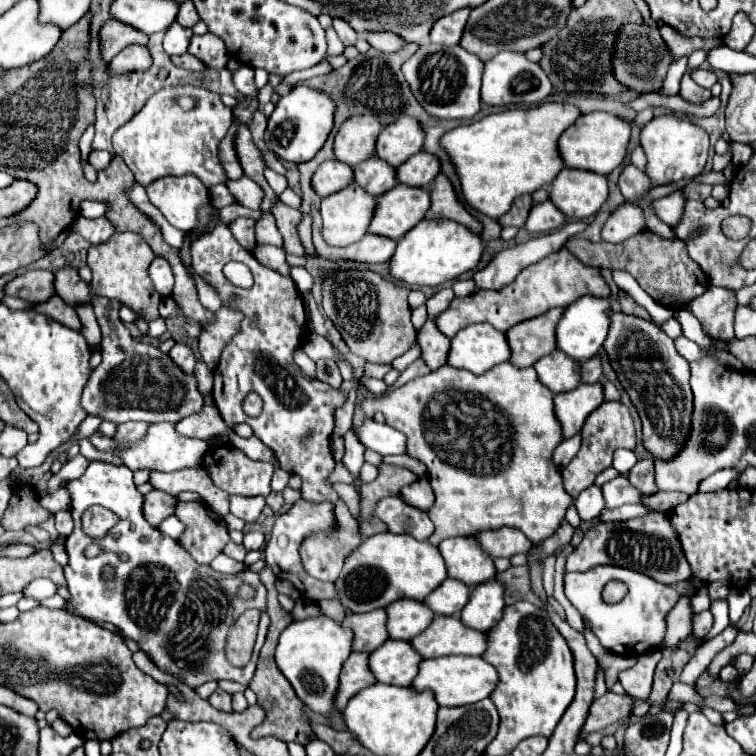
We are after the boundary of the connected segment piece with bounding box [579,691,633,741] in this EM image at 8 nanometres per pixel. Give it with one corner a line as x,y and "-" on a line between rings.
607,691
603,697
593,701
587,721
579,733
579,741
583,741
593,731
607,729
609,725
625,721
631,715
633,715
633,701
627,695
617,695

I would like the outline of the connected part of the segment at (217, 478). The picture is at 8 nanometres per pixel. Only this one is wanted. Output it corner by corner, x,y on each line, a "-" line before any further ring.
227,449
215,467
205,467
213,483
229,495
267,497
271,493
273,465
251,461
239,449

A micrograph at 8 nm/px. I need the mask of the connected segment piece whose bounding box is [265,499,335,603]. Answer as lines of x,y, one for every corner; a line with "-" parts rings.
297,501
287,513
279,515
273,531
271,531
271,539
267,541
265,547
265,561
267,567
271,567
271,571
279,577
279,579
287,579
291,581
307,601
319,603
323,599
333,599
335,597
335,585
331,583
323,583
313,579
311,575
305,573
303,563
301,563
301,555
299,555
299,547
303,543
303,539
311,533
319,533
319,531
329,531
335,525
335,513
333,513
333,503
309,503
309,501

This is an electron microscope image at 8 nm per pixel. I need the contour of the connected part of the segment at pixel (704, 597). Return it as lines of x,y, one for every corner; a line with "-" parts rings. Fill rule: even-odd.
705,585
691,597
691,605
693,605
693,611
695,611
695,613
701,613
701,611
705,611
705,609
711,607
711,601
709,601
707,587
705,587

